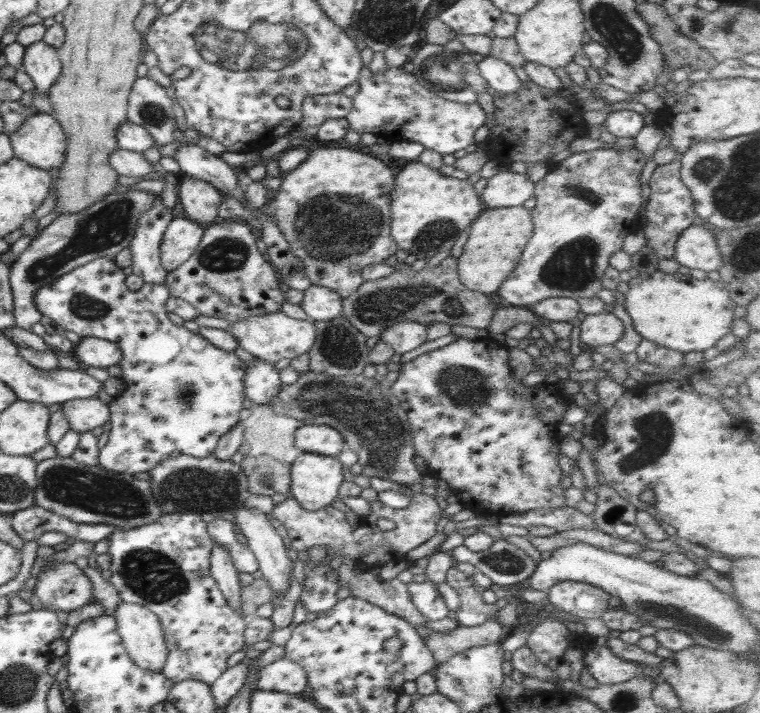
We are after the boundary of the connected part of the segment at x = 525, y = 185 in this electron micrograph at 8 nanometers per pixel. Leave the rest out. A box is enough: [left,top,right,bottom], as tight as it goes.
[480,170,536,209]

